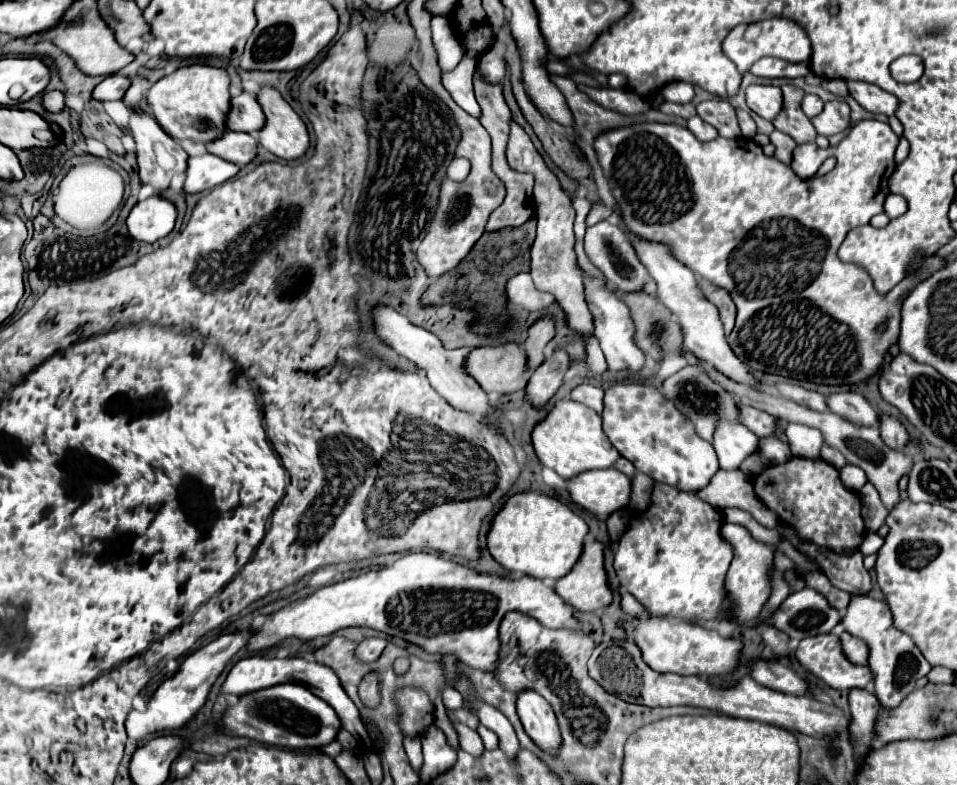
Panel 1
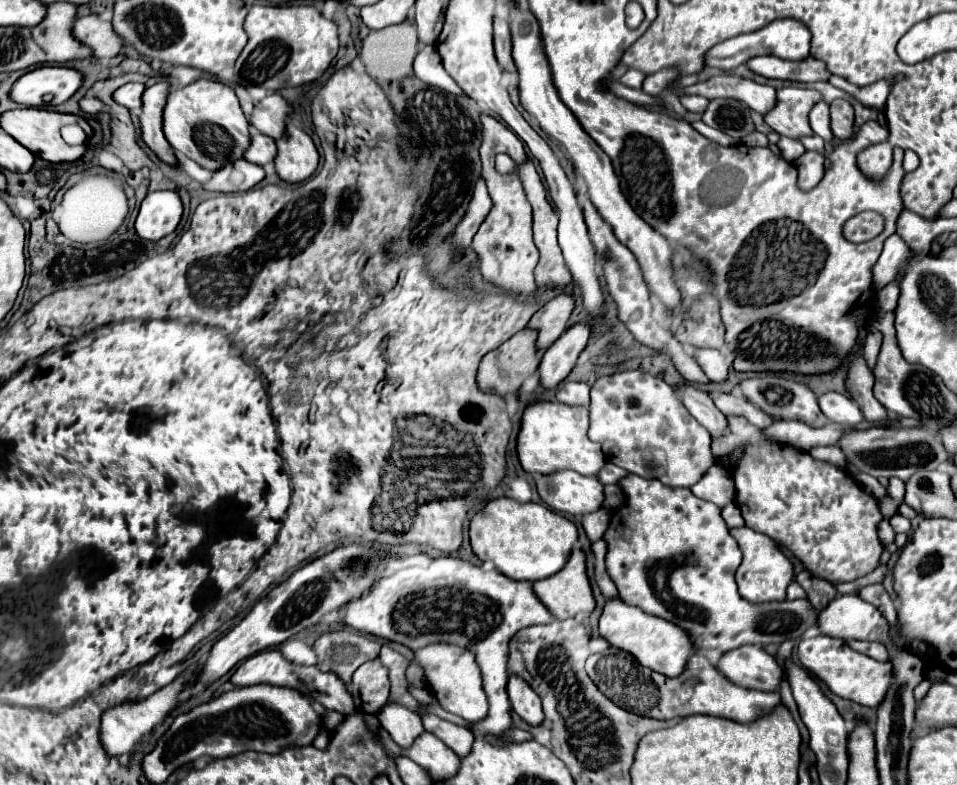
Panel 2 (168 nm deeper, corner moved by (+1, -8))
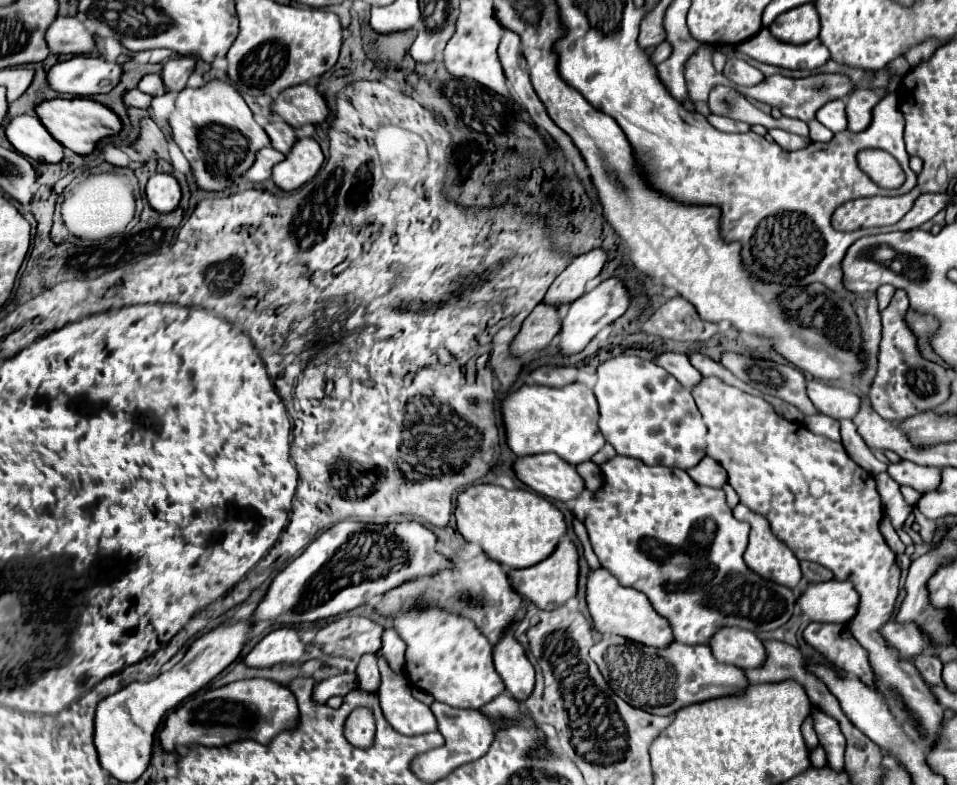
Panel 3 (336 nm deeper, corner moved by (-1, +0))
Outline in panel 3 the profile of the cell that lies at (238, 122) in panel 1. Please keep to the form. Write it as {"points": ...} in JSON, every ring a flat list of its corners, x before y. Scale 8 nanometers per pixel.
{"points":[[316,84,290,86,274,100,274,114,284,118,292,128,306,124,320,124,328,118,330,110,324,94]]}

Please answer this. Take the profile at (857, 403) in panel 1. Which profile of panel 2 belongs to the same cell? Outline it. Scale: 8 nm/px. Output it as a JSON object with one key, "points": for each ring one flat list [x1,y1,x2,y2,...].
{"points":[[838,392,822,394,818,398,818,404,830,422,844,424,844,426,858,426,864,420,864,416,862,416,860,408,854,404,854,400,850,400,844,394,838,394]]}

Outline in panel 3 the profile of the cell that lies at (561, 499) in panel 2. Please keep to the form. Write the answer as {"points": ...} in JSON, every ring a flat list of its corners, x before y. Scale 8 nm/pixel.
{"points":[[554,454,518,458,514,462,514,472,518,480,550,500,568,502,584,490,584,482,576,468]]}

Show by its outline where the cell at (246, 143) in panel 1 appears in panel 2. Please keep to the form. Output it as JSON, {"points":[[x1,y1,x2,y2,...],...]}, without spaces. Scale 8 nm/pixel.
{"points":[[254,128,250,130,250,146,246,148,244,152,244,160,252,162,252,164,260,164,260,166,266,166,274,160,276,156,276,144,272,138,256,132]]}

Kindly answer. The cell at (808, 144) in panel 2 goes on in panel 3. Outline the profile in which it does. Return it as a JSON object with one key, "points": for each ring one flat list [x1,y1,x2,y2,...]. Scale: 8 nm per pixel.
{"points":[[714,86,710,90,708,106,712,114,720,116,730,116,734,120,742,120,748,124,762,124,766,128,782,128,786,132,798,134,798,136,808,136,808,124,802,120,794,120,788,116,782,118,772,118,772,114,764,114,762,110,754,108,738,90,728,88,728,86]]}

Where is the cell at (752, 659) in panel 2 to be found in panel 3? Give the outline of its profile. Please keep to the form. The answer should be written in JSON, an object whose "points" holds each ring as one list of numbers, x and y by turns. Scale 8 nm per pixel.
{"points":[[720,628,708,644,714,658,736,668,756,668,766,660,762,640,744,628]]}

